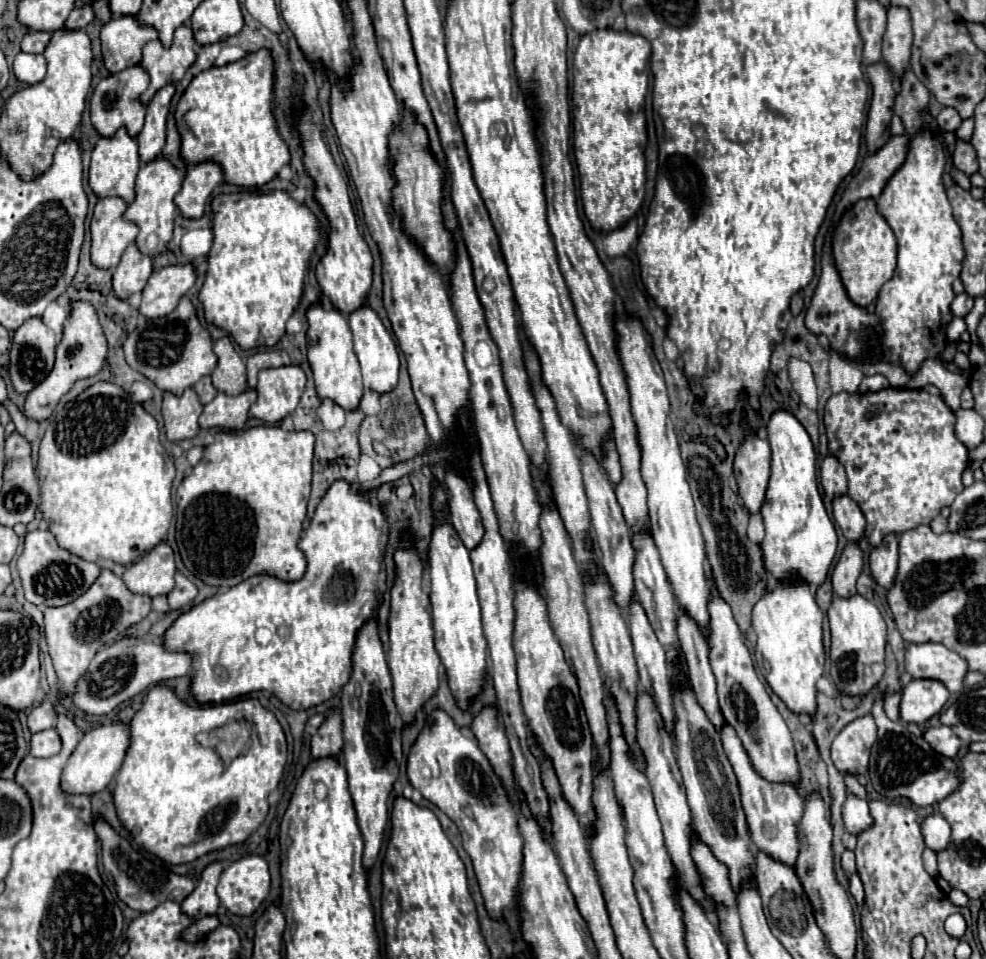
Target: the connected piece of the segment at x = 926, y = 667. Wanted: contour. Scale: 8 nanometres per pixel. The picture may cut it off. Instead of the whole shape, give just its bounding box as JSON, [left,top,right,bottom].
[905,644,967,692]

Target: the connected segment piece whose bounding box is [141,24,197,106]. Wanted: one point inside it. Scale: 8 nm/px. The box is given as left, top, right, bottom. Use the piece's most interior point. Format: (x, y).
(164, 67)

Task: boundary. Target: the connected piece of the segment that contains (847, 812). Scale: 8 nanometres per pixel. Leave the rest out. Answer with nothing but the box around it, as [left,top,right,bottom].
[843,794,873,836]

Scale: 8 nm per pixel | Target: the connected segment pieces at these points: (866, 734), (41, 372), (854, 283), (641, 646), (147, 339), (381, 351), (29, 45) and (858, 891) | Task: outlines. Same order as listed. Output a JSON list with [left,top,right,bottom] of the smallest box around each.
[[831,714,877,780],[9,318,55,394],[831,198,897,308],[627,598,673,732],[123,296,217,396],[349,304,399,394],[21,32,51,54],[849,874,865,906]]

